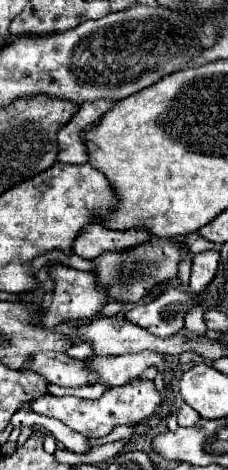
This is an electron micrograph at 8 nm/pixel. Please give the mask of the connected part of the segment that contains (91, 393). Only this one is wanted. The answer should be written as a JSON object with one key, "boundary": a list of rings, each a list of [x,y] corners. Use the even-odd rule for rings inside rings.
{"boundary":[[[95,383],[95,385],[79,387],[79,389],[69,389],[69,395],[77,395],[77,397],[81,397],[81,399],[97,399],[99,395],[103,395],[105,389],[107,389],[107,385]]]}

